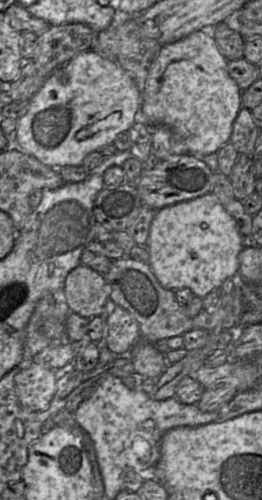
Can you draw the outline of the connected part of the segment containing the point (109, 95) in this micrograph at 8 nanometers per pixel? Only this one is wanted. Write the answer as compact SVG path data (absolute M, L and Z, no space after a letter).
M92 49L85 50L74 56L67 63L55 70L30 99L27 111L20 118L16 128L16 140L19 145L19 150L31 155L38 159L44 165L52 168L59 168L63 166L80 166L84 158L93 151L99 151L100 148L105 145L114 142L116 137L125 131L128 131L130 127L140 119L140 109L142 106L142 94L137 87L134 79L115 61L99 55Z

